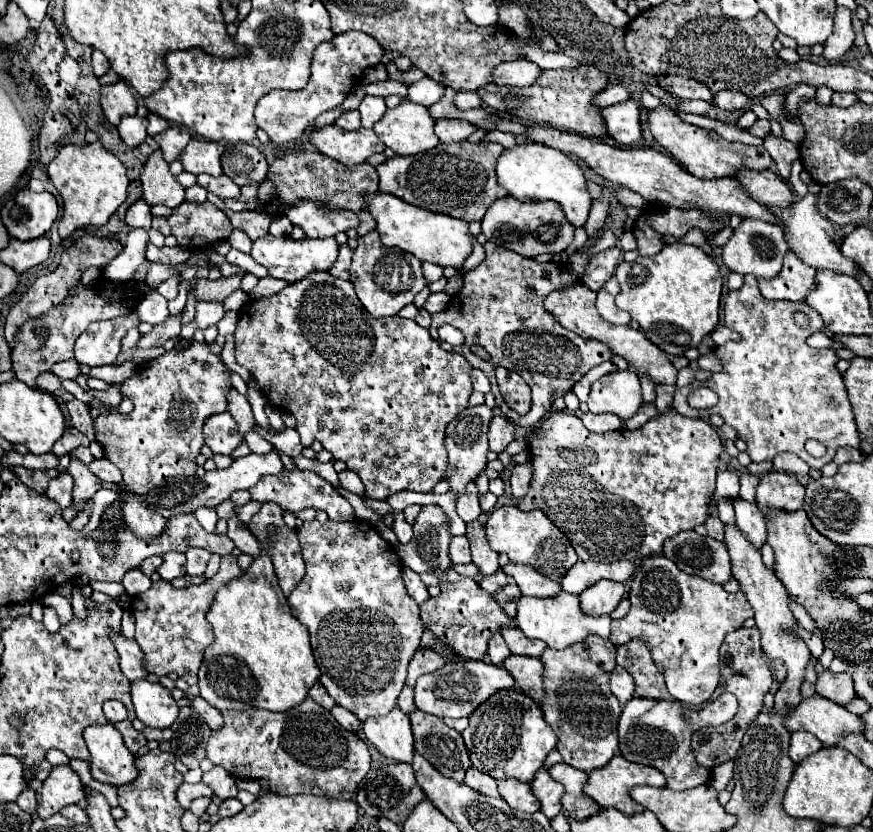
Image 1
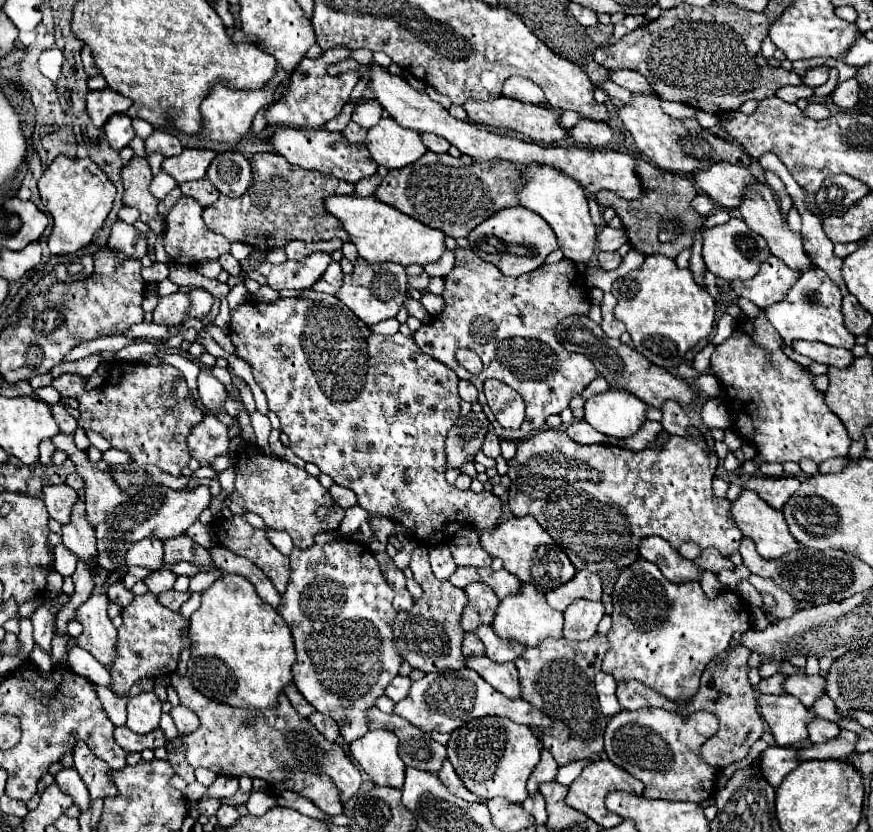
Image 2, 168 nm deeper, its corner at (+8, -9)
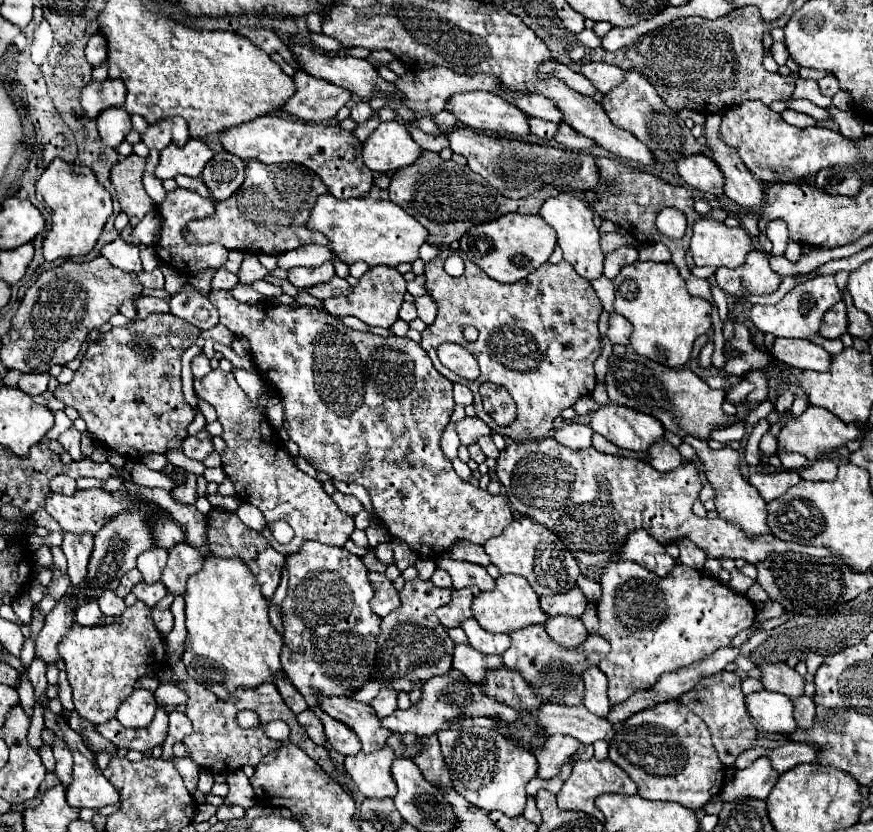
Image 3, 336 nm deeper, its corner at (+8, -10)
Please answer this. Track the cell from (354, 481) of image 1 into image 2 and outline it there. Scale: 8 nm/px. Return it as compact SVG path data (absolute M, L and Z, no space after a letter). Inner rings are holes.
M333 485L329 491L331 491L333 501L335 501L339 507L349 509L349 507L357 505L357 497L355 497L355 493L353 493L353 491L349 491L349 489L341 487L341 485Z

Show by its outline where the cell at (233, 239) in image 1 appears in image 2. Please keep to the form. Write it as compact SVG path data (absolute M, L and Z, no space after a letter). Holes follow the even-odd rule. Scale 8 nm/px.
M231 253L221 255L219 265L221 265L221 269L223 269L223 271L227 271L229 275L239 275L239 273L241 273L241 265L239 265L239 261L237 261Z

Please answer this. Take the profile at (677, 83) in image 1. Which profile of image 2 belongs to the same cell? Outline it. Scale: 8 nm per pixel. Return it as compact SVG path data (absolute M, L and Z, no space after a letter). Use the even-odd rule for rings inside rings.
M621 69L621 71L609 71L609 79L617 85L621 85L627 91L651 91L647 79L635 71Z

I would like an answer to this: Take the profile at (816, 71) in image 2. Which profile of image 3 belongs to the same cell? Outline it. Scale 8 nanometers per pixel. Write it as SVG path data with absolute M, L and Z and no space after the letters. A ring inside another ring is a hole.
M797 78L797 86L795 86L795 92L793 92L793 98L807 98L807 100L811 100L813 104L817 104L817 106L821 106L821 108L831 106L831 98L825 98L825 96L819 92L819 86L817 86L815 80Z

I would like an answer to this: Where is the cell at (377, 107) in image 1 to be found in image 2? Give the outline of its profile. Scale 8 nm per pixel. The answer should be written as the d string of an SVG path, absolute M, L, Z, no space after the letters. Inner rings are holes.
M369 99L369 101L359 101L359 103L355 105L355 109L353 109L351 119L353 119L357 125L361 125L361 127L371 129L371 127L375 127L375 125L379 123L379 119L381 119L381 107L377 107L377 103L373 103L373 99Z

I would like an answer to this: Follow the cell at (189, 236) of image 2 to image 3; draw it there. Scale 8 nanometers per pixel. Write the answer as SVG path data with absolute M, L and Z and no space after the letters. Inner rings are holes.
M177 188L173 192L167 192L165 202L159 206L159 216L163 220L161 226L161 238L157 242L157 254L161 258L163 264L169 264L173 268L177 268L181 274L189 276L197 270L205 270L205 268L221 268L227 262L227 248L221 248L221 244L189 244L183 236L185 224L189 224L195 218L203 218L203 216L211 216L213 214L213 200L205 200L201 198L197 192L191 190L183 190Z

